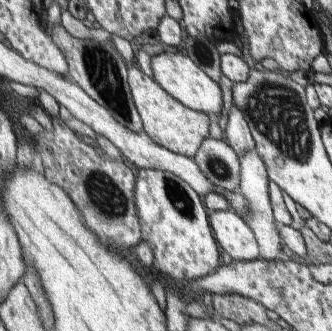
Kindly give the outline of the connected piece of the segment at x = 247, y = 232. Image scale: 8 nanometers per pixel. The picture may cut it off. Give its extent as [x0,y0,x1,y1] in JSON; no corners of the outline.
[209,209,260,261]

